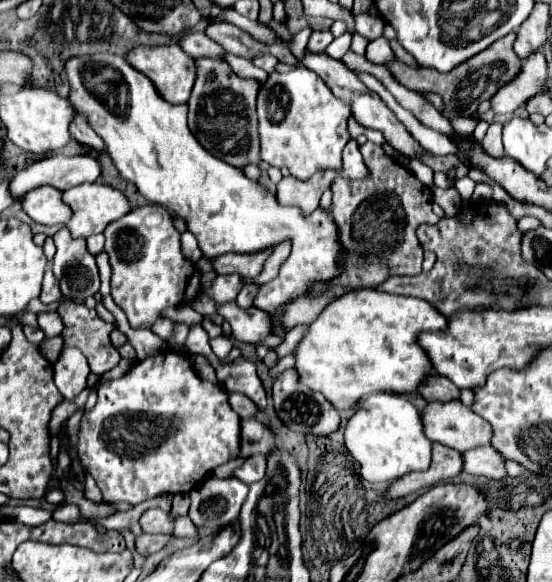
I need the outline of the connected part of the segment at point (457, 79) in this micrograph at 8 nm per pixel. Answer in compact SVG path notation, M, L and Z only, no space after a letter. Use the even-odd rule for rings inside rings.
M511 33L511 35L505 35L503 39L495 41L491 47L487 47L485 51L477 53L475 57L467 59L465 63L461 63L459 67L447 71L447 73L441 73L441 71L433 71L433 69L425 69L425 67L419 67L419 69L413 69L413 67L407 67L405 63L387 63L389 71L395 75L395 79L399 83L403 83L405 87L413 89L413 91L433 91L437 95L443 97L443 103L445 103L445 111L443 115L449 119L449 117L455 117L455 115L465 115L469 117L481 101L487 101L491 99L501 87L505 87L507 83L511 83L519 71L521 71L521 59L519 55L515 55L513 51L513 43L515 43L515 37L517 33Z

